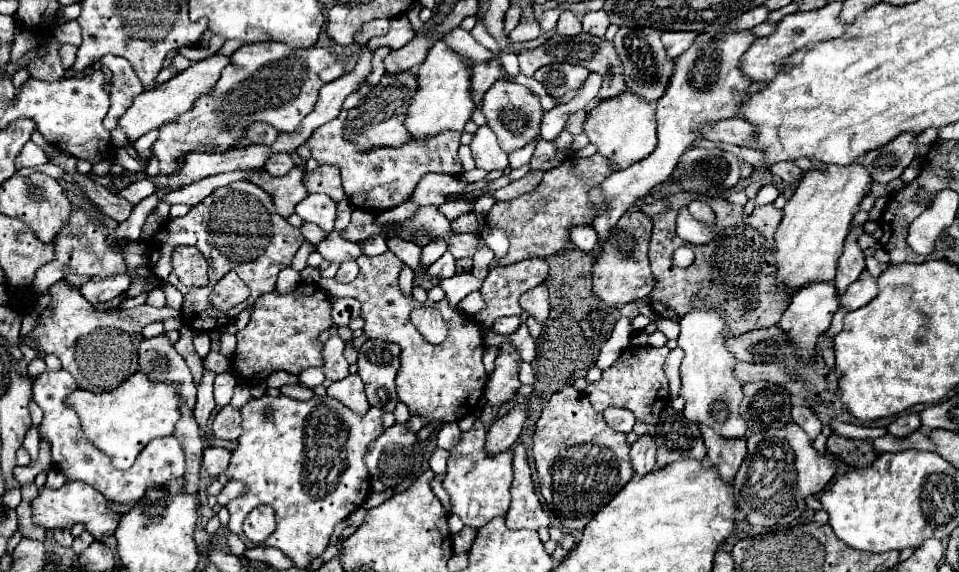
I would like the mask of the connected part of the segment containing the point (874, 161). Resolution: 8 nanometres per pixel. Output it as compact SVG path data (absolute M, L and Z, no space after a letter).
M900 134L890 144L868 152L860 162L870 172L872 182L888 184L896 180L904 168L914 160L916 154L916 136L914 134Z

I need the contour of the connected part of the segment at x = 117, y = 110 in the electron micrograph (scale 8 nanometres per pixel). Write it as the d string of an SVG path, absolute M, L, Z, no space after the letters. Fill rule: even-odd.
M106 54L100 58L100 64L104 64L112 72L110 110L104 118L104 126L106 126L106 130L114 130L118 126L120 116L130 108L132 100L144 92L144 86L126 58Z

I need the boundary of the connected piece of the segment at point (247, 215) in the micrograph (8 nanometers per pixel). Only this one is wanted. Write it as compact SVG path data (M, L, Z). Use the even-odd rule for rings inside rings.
M240 180L224 188L216 188L208 198L196 204L186 216L168 220L152 236L152 240L148 240L150 270L160 280L174 284L182 292L184 296L182 320L186 326L190 326L192 330L214 330L214 328L222 328L222 324L236 320L236 316L248 304L256 302L262 294L272 292L276 288L278 272L292 264L292 258L298 252L302 242L304 238L302 238L300 228L290 226L274 210L270 194L266 194L260 186L248 180ZM180 244L196 246L204 254L204 258L208 260L208 278L210 278L208 286L188 288L174 276L172 266L170 266L170 254ZM228 272L236 272L240 276L240 280L250 288L250 298L228 312L216 312L212 304L208 302L208 296L214 284L220 278L224 278Z

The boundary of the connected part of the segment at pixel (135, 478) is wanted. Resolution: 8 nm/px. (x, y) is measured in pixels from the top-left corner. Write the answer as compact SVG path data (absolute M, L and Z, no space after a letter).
M66 370L44 372L34 380L34 402L44 412L44 420L42 420L38 430L40 430L42 436L46 436L50 440L54 466L62 474L68 476L68 482L82 480L82 482L90 484L92 488L96 488L100 494L104 494L108 500L118 502L118 504L126 504L126 502L132 502L132 500L140 500L150 486L168 482L172 478L180 478L184 474L184 468L186 468L184 452L182 452L178 440L172 438L172 436L170 438L156 438L154 442L146 444L146 448L138 454L132 468L116 470L110 464L110 458L104 452L100 452L98 448L94 448L84 438L76 412L64 404L64 398L70 392L74 392L76 388L78 388L76 380Z

